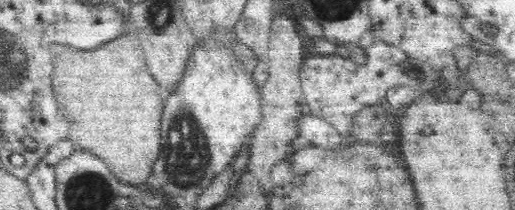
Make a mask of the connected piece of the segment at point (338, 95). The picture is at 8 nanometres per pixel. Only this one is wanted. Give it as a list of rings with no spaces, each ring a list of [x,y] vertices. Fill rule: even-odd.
[[[376,39],[372,46],[365,49],[366,61],[364,63],[356,63],[350,58],[343,58],[338,54],[325,54],[319,57],[309,57],[302,63],[302,90],[308,105],[312,109],[312,114],[322,117],[336,127],[342,135],[351,133],[351,123],[354,114],[366,105],[374,105],[383,103],[387,90],[395,86],[408,85],[415,79],[410,79],[404,73],[404,59],[406,59],[407,52],[392,43],[388,43],[385,39]]]

